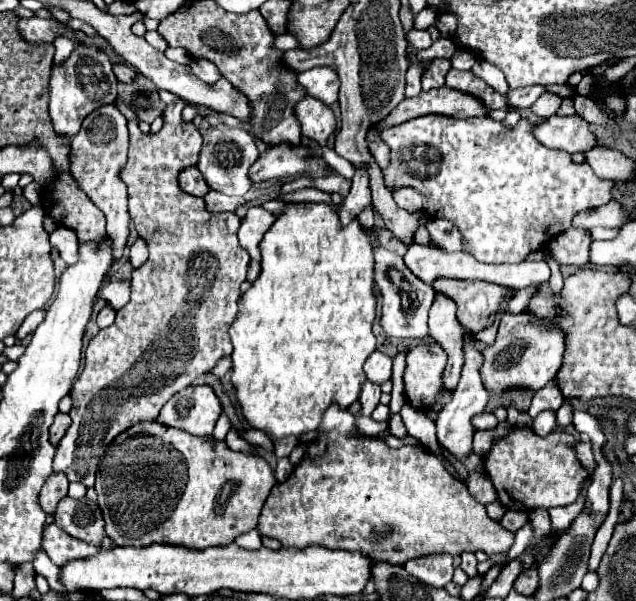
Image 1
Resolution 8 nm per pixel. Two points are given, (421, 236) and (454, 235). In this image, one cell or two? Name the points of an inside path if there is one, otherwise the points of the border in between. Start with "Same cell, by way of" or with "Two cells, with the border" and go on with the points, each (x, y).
Two cells, with the border (425, 226), (428, 229), (428, 232), (433, 242), (442, 247), (443, 249), (445, 249), (445, 251)

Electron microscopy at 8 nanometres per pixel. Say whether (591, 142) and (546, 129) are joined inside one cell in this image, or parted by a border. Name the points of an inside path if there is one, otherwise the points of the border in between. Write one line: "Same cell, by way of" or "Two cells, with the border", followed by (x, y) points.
Same cell, by way of (567, 145)

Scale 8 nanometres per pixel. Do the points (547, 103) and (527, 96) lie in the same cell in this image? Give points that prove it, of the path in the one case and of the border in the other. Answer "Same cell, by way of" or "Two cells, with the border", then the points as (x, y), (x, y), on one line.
Two cells, with the border (531, 107), (546, 91)

